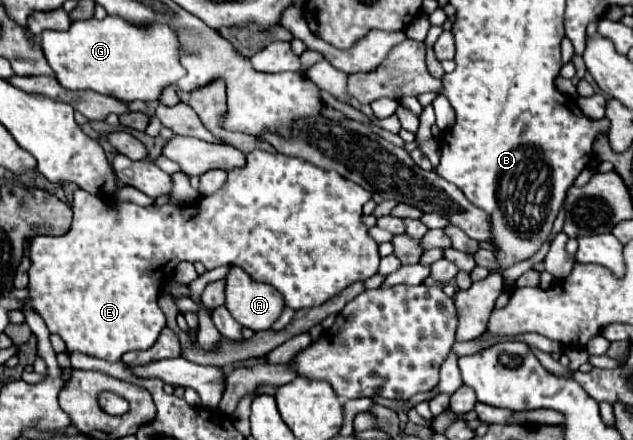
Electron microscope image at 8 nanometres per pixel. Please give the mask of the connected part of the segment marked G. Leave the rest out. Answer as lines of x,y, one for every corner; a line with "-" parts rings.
106,16
104,20
76,20
64,32
44,30
40,34
40,46
56,74
56,80
68,90
90,88
124,102
150,102
158,98
164,86
182,78
178,40
166,24
136,28
118,16

